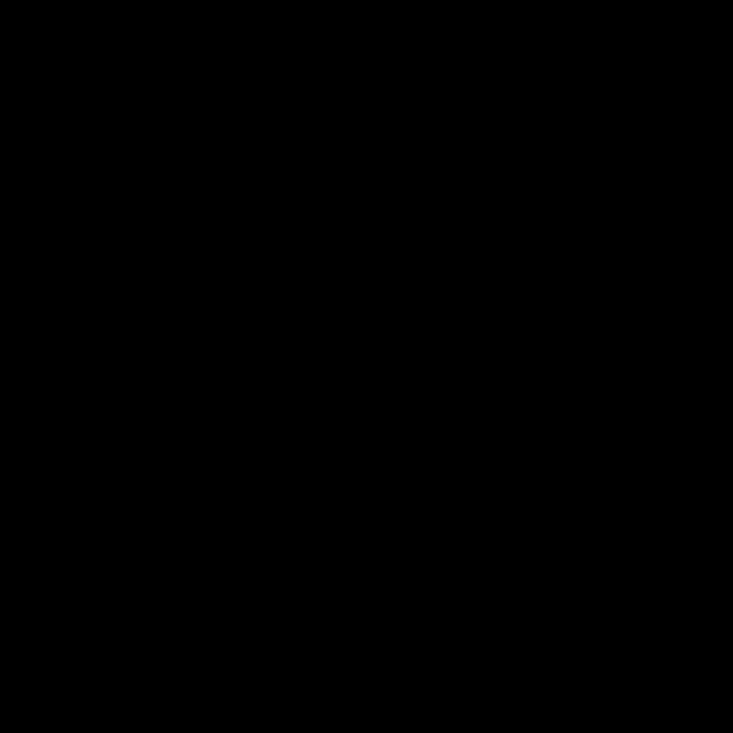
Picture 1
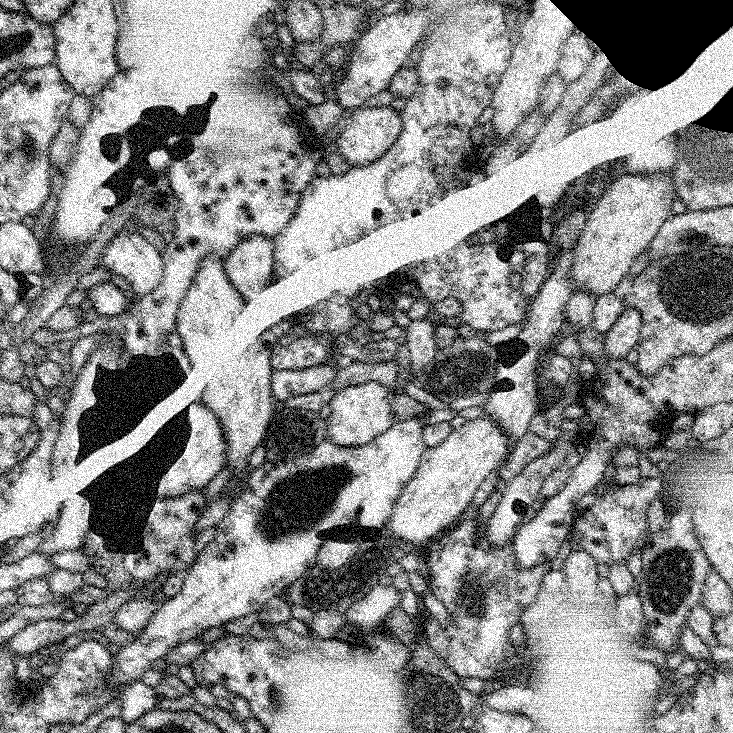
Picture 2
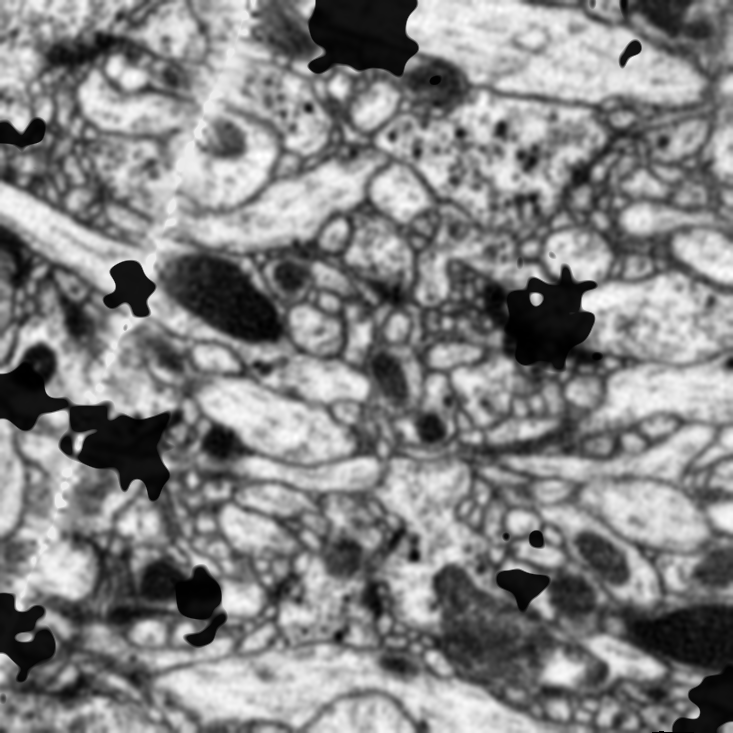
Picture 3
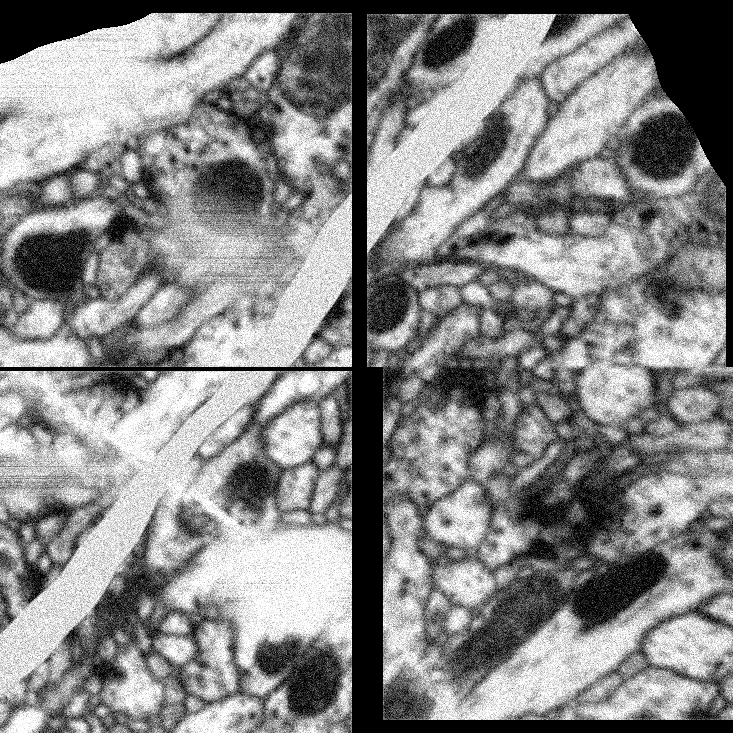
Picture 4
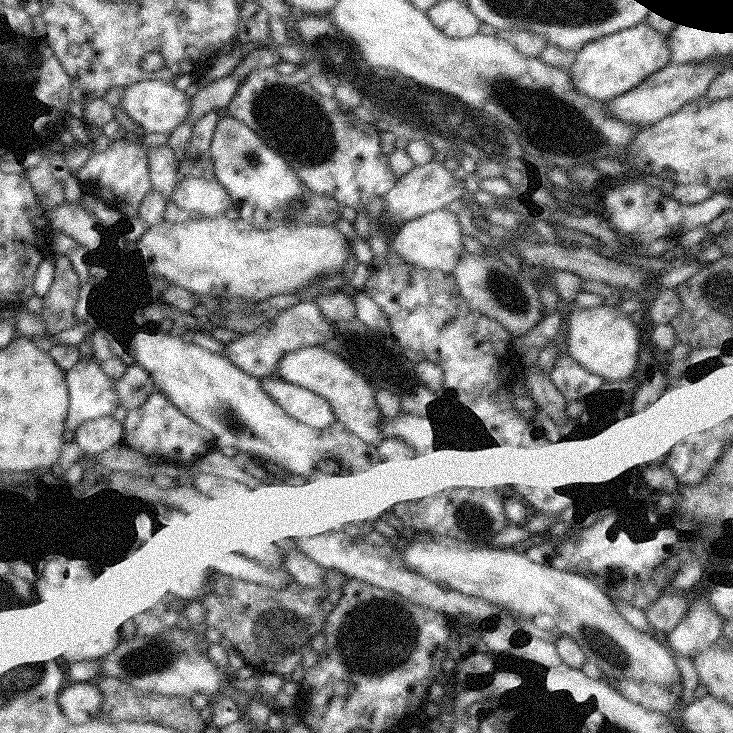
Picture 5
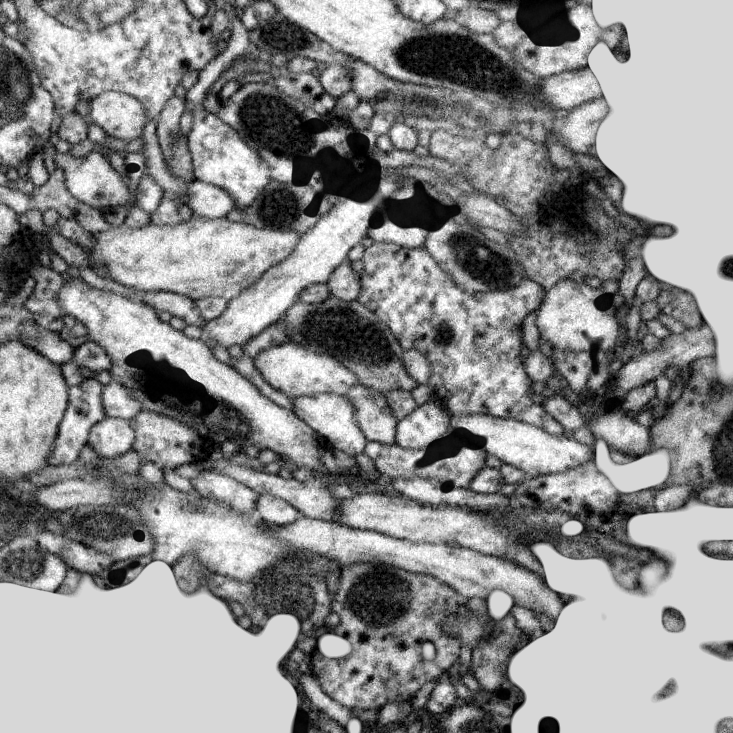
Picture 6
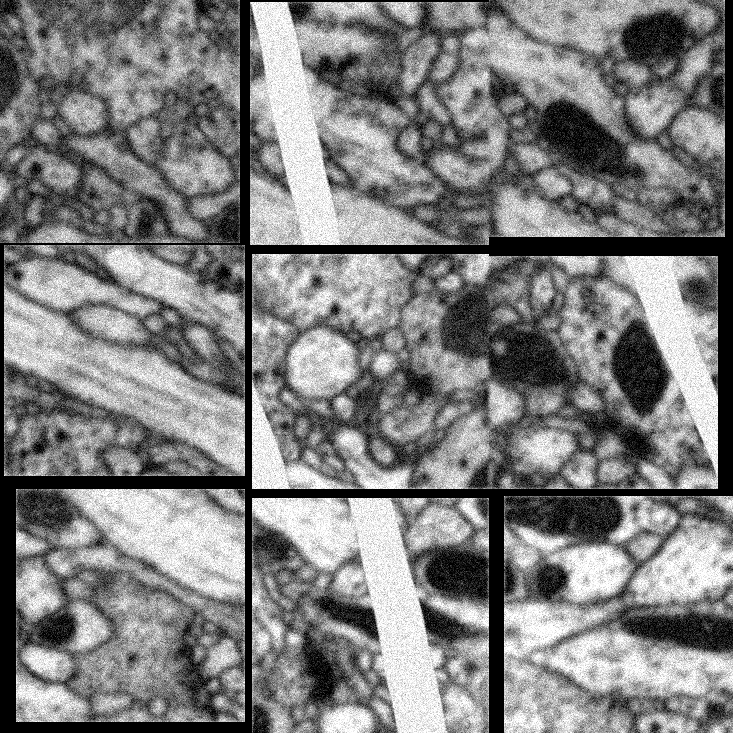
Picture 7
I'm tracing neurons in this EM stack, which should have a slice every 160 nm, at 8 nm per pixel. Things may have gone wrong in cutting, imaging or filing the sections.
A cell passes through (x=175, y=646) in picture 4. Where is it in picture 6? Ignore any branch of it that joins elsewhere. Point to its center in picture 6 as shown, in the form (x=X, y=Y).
(x=207, y=201)

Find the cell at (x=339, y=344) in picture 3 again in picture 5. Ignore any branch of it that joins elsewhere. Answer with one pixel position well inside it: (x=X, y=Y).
(x=318, y=369)

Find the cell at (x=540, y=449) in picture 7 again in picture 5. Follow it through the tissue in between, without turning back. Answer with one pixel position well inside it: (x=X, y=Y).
(x=304, y=406)

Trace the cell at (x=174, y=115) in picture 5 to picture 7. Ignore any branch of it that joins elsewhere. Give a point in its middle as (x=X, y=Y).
(x=87, y=115)

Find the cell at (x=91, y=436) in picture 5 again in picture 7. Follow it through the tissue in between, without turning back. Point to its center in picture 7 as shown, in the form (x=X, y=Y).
(x=550, y=184)

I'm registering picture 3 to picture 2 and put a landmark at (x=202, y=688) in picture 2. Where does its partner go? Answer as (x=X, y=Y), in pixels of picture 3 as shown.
(x=21, y=287)

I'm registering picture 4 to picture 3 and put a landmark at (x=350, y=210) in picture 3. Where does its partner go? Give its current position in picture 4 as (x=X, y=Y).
(x=419, y=506)

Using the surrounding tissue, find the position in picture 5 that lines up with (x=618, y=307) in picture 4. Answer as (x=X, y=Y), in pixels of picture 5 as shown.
(x=691, y=476)

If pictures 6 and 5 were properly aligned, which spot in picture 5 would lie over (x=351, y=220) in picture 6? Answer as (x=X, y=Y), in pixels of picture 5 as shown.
(x=365, y=229)

